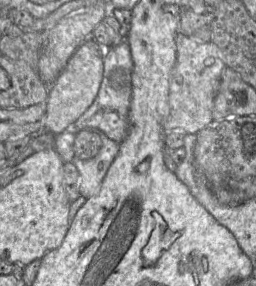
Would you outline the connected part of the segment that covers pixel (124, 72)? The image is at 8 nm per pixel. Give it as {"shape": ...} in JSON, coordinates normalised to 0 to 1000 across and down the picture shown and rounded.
{"shape":[[[461,122],[445,133],[438,161],[406,171],[402,262],[371,350],[258,455],[293,469],[328,451],[379,451],[441,493],[473,500],[492,483],[504,448],[500,395],[516,332],[516,248],[520,210],[504,154],[492,147],[492,129]]]}

